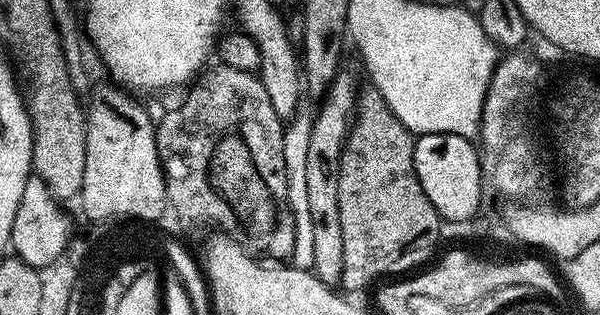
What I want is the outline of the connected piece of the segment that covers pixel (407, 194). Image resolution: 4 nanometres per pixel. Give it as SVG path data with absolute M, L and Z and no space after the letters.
M374 86L360 87L355 119L343 144L337 186L345 245L339 284L351 292L369 287L378 276L391 278L394 272L410 273L432 259L441 217L433 202L425 198L425 190L421 190L413 162L415 141L416 137L389 110Z

